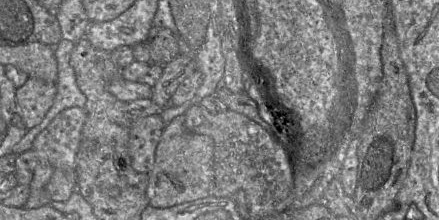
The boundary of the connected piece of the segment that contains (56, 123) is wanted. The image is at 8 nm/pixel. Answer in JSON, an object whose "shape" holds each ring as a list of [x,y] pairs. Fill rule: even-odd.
{"shape":[[[72,107],[62,111],[34,139],[32,149],[43,153],[53,168],[76,170],[85,120],[84,108]]]}

